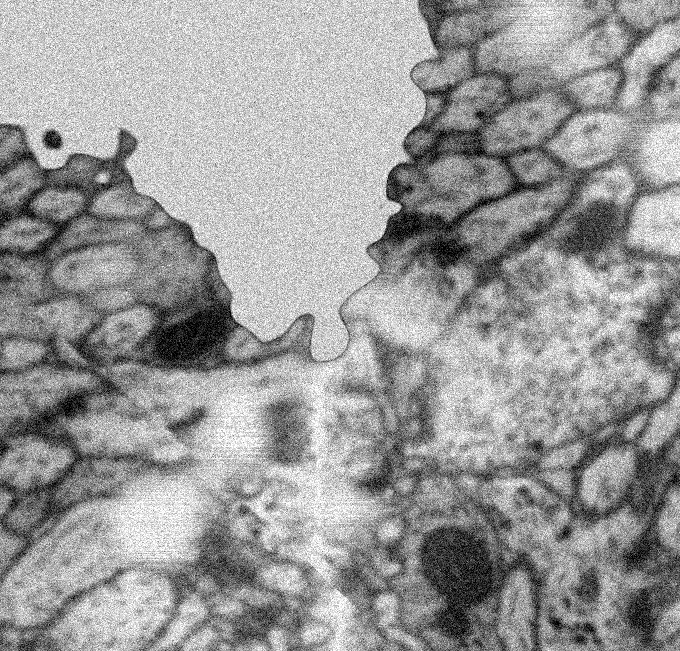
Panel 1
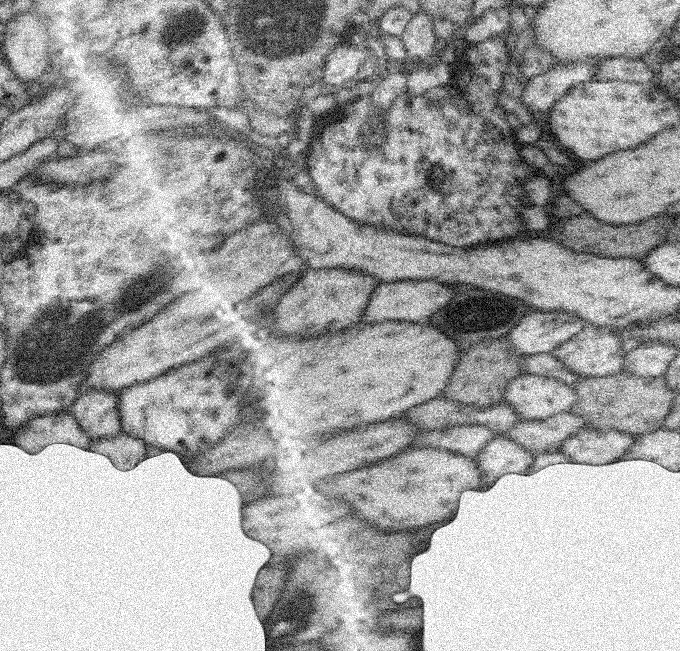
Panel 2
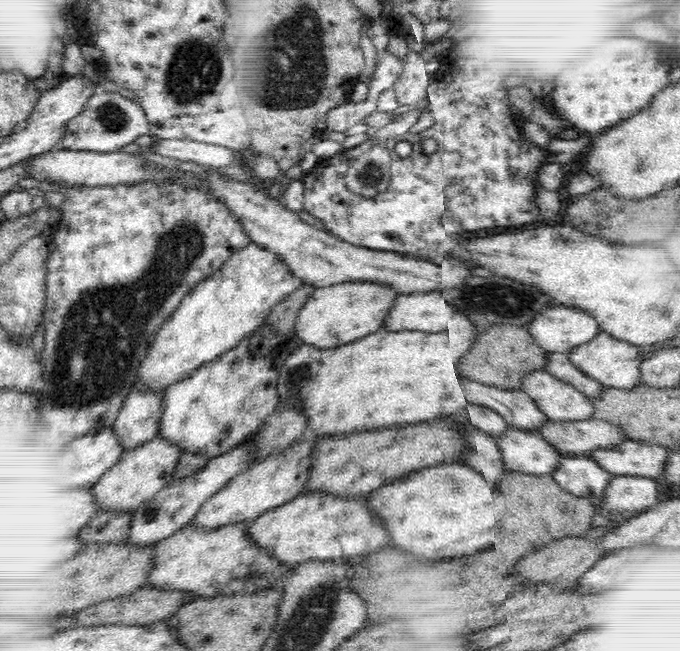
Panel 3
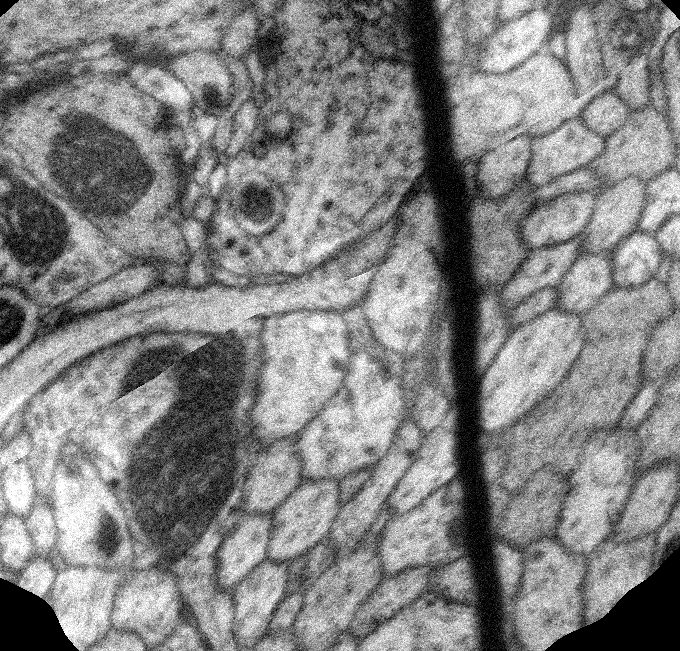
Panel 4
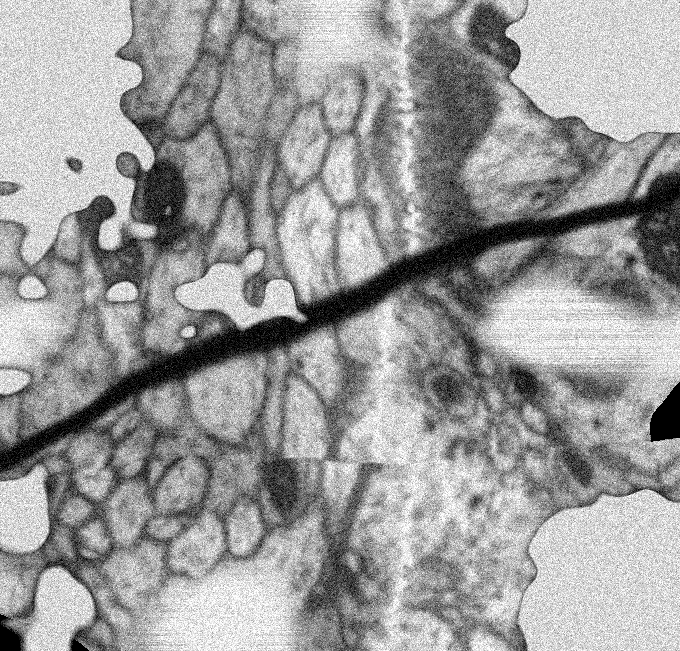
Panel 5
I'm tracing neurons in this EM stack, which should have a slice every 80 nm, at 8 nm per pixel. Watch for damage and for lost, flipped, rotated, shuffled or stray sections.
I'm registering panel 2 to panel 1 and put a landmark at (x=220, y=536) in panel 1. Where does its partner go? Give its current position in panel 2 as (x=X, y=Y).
(x=490, y=163)

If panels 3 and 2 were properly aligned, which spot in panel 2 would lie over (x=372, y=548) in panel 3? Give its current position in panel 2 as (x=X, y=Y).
(x=344, y=516)

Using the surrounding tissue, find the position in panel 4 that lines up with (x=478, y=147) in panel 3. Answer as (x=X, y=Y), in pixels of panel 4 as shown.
(x=363, y=112)

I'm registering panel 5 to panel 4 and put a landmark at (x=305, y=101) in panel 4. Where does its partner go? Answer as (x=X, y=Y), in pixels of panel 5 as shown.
(x=491, y=490)

